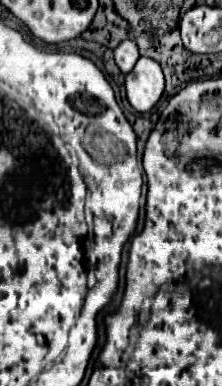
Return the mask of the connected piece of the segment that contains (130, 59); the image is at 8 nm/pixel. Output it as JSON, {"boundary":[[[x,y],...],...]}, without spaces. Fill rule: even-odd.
{"boundary":[[[132,40],[120,42],[118,48],[114,50],[114,60],[116,60],[118,68],[120,68],[124,74],[128,74],[128,72],[134,68],[134,64],[138,62],[138,58],[140,58],[140,50],[138,50],[138,46],[136,46]]]}

